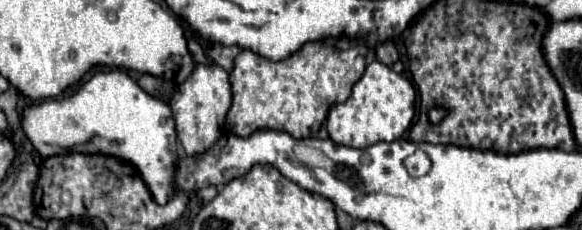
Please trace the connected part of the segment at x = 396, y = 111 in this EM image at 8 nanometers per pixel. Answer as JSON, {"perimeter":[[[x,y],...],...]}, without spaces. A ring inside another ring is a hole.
{"perimeter":[[[373,61],[371,65],[367,65],[363,77],[353,85],[349,99],[343,103],[331,105],[325,125],[327,125],[329,137],[335,143],[361,149],[379,141],[401,139],[403,133],[409,129],[413,115],[415,115],[413,85],[391,67],[379,61]]]}

